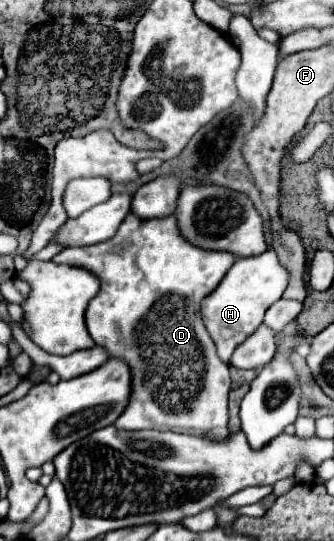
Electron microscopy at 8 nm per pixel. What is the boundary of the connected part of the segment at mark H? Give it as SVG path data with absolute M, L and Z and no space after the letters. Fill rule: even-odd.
M264 251L262 255L238 259L228 269L224 279L216 287L216 291L212 291L212 295L206 295L202 299L200 313L202 313L204 325L206 325L212 341L216 343L218 355L224 363L228 363L234 349L240 343L244 343L244 339L248 339L248 335L252 335L252 331L256 331L256 327L260 327L266 309L282 297L286 285L288 285L288 273L278 263L276 253Z

